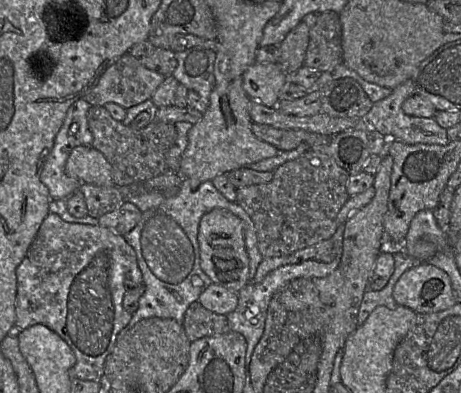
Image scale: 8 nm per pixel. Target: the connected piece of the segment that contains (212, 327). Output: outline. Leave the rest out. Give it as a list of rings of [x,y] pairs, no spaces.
[[[194,302],[187,308],[183,328],[191,343],[204,337],[231,331],[226,315],[209,311],[199,302]]]

